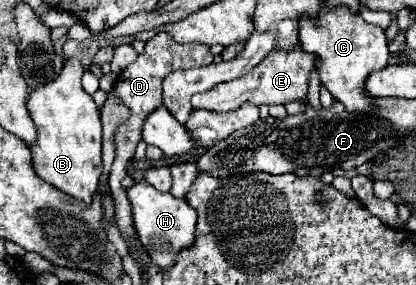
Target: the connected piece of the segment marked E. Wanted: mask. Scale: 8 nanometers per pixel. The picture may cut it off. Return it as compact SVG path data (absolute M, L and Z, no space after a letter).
M273 50L253 68L253 72L247 72L245 76L237 80L217 84L205 94L195 94L191 98L191 104L195 110L203 108L211 112L231 112L233 108L239 108L245 102L251 102L255 106L261 106L261 104L271 106L271 104L285 104L285 102L301 100L307 96L307 78L315 70L315 64L317 62L313 60L313 56L309 56L303 50L291 50L291 52Z

